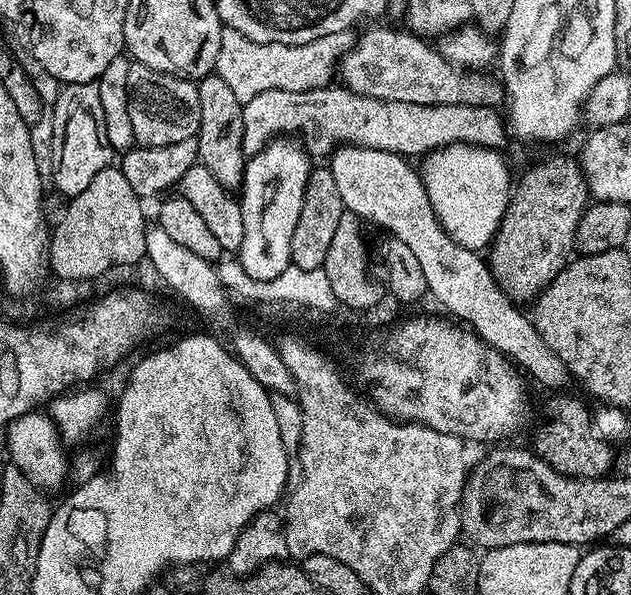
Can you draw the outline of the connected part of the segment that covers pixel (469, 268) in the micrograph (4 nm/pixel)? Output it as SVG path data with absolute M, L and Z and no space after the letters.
M352 145L338 146L327 159L345 210L355 213L366 224L382 227L385 233L403 241L415 252L423 268L423 277L427 277L428 294L433 294L454 320L476 331L483 342L504 353L506 359L512 359L522 372L530 371L535 382L545 387L561 387L570 382L565 362L551 345L547 345L547 341L543 341L532 318L513 307L517 305L494 279L488 262L478 252L460 247L443 229L427 197L425 182L409 163L412 162L406 156L396 155L393 151Z

